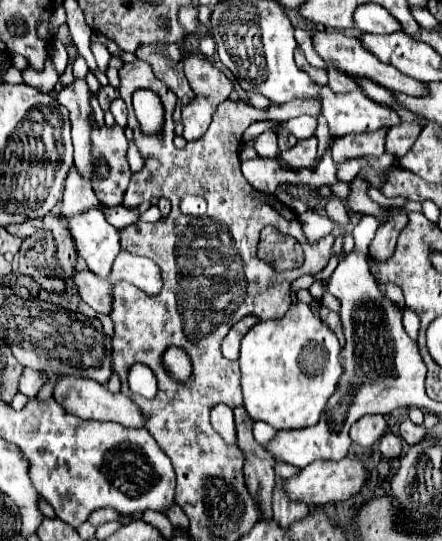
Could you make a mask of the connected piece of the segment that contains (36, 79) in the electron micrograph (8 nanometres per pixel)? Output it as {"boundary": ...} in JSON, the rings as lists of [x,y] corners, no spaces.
{"boundary":[[[48,60],[46,70],[42,70],[42,72],[36,72],[34,68],[28,66],[26,70],[22,70],[22,78],[24,78],[26,84],[30,84],[30,86],[42,90],[42,92],[52,92],[52,88],[54,88],[56,82],[58,82],[58,74],[56,74],[56,70],[54,70],[52,60]]]}

